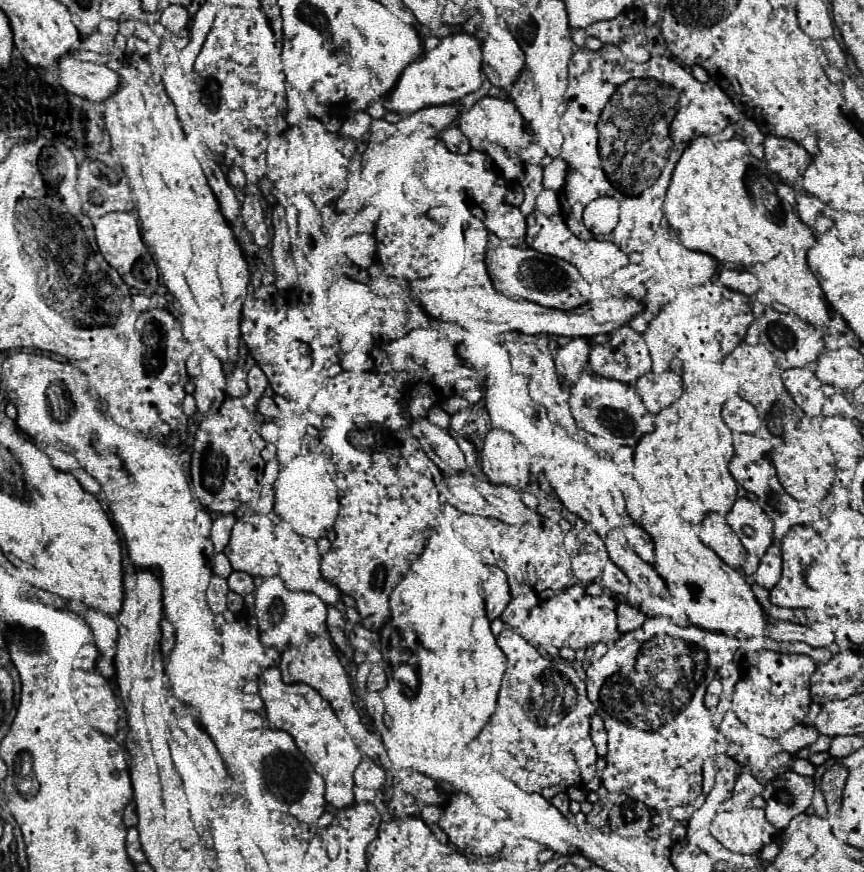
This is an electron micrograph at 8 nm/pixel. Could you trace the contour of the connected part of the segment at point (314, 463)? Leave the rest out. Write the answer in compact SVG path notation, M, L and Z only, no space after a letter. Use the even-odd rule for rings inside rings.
M304 452L284 466L274 482L274 514L284 518L300 536L320 538L336 522L340 504L338 488L326 472L326 458L314 452Z

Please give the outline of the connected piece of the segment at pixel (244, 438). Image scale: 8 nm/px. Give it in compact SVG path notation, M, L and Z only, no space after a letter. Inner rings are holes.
M254 364L248 370L248 392L238 398L224 398L218 410L210 408L198 424L190 450L190 490L208 512L234 512L240 504L260 496L262 466L256 464L258 456L250 446L250 428L256 424L256 402L266 384L266 374Z

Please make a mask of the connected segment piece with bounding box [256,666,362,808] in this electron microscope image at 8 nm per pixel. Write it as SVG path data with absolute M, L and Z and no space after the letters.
M268 666L256 676L258 696L264 702L266 717L270 726L284 730L294 736L300 752L312 762L314 770L326 780L326 802L334 808L344 808L352 804L352 788L354 788L354 770L362 760L362 754L354 742L354 738L340 724L330 702L308 684L286 684L280 678L278 668Z

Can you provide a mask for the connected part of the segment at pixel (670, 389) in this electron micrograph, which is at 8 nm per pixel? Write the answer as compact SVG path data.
M666 370L660 374L656 374L656 372L644 374L642 378L636 380L634 386L636 386L640 398L644 400L646 408L652 414L656 414L664 406L676 402L682 394L682 378L672 370Z

